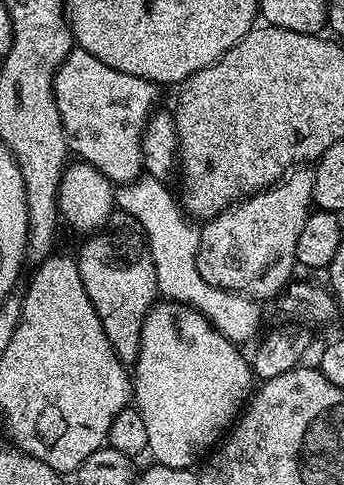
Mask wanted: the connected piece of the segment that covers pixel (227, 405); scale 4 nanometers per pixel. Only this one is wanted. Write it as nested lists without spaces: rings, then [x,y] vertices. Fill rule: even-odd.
[[[159,302],[147,312],[141,326],[139,355],[133,365],[133,404],[145,422],[145,431],[149,433],[147,452],[155,455],[155,464],[186,469],[195,466],[191,464],[198,465],[199,455],[206,453],[236,423],[253,392],[252,365],[247,356],[239,353],[239,348],[236,341],[222,336],[206,316],[188,305]]]

